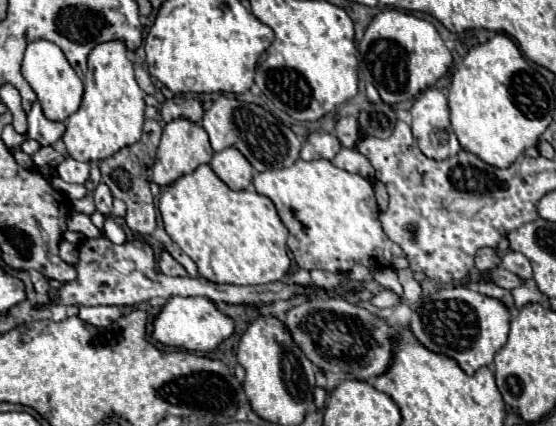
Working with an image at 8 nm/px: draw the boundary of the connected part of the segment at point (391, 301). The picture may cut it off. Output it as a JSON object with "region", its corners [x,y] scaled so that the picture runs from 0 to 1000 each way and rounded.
{"region":[[[689,681],[682,692],[674,692],[667,704],[667,714],[682,723],[696,723],[710,716],[719,704],[719,697],[705,683]]]}

